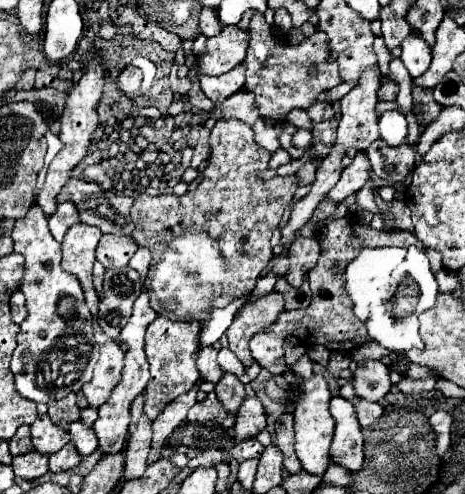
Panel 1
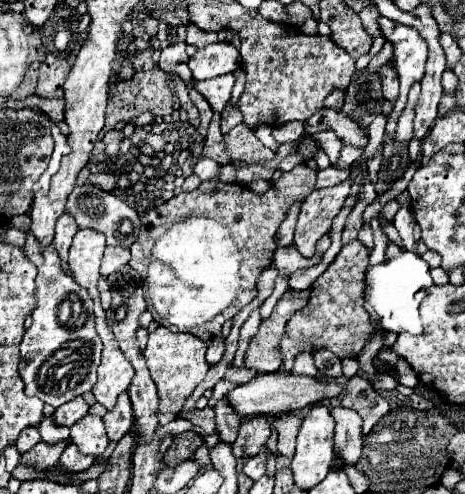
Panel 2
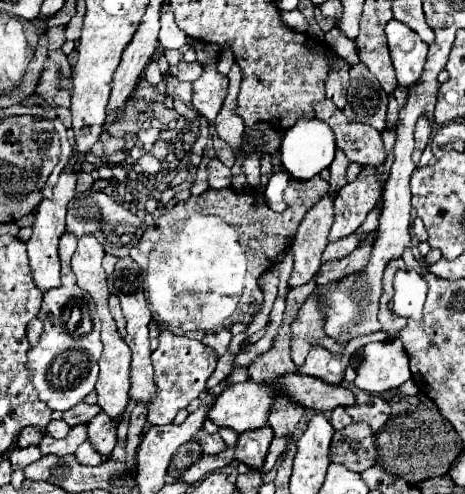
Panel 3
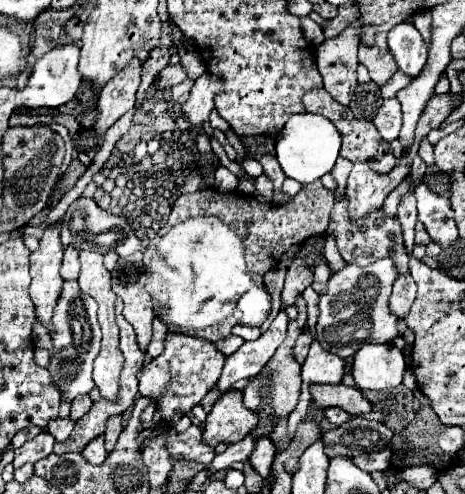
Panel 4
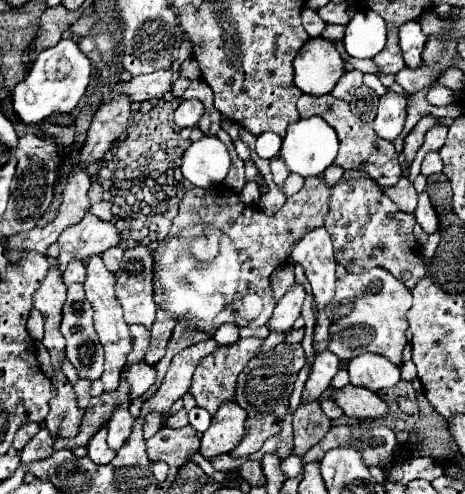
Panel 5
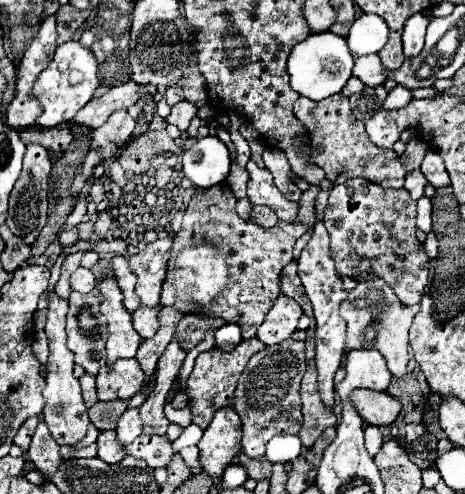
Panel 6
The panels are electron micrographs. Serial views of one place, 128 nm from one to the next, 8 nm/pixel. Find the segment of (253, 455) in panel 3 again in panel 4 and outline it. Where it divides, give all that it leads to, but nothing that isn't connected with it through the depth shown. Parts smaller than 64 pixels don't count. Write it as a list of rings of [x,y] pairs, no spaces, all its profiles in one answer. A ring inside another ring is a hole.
[[[262,436],[260,440],[256,440],[256,448],[252,450],[252,456],[248,458],[248,462],[252,464],[252,468],[262,478],[270,476],[270,468],[272,468],[272,462],[274,462],[274,452],[276,452],[276,446],[270,440],[270,436]]]

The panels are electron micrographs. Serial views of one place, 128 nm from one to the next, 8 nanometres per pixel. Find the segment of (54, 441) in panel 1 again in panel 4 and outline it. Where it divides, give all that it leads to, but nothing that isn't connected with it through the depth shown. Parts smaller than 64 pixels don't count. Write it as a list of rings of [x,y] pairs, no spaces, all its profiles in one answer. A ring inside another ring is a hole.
[[[66,418],[66,420],[52,420],[52,422],[48,422],[48,432],[56,438],[56,442],[64,442],[68,436],[70,436],[70,432],[72,432],[72,428],[74,428],[74,422],[70,420],[70,418]]]

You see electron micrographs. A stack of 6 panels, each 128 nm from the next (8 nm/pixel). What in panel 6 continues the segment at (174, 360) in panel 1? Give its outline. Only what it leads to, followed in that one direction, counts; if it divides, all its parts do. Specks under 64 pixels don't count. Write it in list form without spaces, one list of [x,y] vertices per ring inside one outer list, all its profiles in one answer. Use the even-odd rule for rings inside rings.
[[[136,358],[116,360],[112,370],[106,366],[100,368],[96,376],[98,386],[98,400],[130,400],[136,396],[144,386],[144,372]]]

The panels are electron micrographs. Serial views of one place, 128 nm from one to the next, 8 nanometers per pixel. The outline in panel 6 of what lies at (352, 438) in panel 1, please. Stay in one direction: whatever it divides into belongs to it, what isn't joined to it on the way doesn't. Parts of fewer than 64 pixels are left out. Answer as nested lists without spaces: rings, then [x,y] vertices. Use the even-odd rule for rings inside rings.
[[[323,222],[314,226],[312,238],[308,246],[302,250],[298,258],[298,276],[304,284],[304,290],[312,302],[314,318],[316,318],[316,370],[318,370],[318,392],[328,410],[334,410],[334,374],[344,358],[344,342],[346,342],[346,324],[338,316],[340,302],[346,298],[346,290],[342,288],[340,274],[334,268],[334,260],[330,256],[330,240]]]

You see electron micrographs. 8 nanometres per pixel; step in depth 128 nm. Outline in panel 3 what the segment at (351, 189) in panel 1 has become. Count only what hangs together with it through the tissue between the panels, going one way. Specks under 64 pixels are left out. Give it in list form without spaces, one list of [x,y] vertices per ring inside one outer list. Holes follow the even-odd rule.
[[[322,196],[304,216],[298,232],[292,240],[294,252],[294,272],[288,284],[302,286],[320,270],[320,256],[326,248],[328,230],[334,222],[334,200],[332,196]]]

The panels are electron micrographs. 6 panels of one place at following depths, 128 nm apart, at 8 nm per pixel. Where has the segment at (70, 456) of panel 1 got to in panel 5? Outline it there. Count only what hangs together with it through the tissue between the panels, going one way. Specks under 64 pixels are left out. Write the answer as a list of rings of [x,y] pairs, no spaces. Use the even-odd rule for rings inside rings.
[[[102,428],[90,442],[88,442],[88,456],[94,460],[94,464],[108,464],[116,452],[108,448],[106,444],[106,428]]]

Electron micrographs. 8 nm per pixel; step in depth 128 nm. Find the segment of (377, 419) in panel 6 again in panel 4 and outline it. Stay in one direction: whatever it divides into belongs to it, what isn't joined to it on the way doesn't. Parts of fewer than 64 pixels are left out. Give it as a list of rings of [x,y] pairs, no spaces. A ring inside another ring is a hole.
[[[312,384],[310,394],[312,394],[314,406],[320,410],[338,406],[338,408],[344,408],[352,416],[370,412],[370,402],[362,396],[362,392],[358,388],[348,388],[344,384],[336,384],[336,386]]]

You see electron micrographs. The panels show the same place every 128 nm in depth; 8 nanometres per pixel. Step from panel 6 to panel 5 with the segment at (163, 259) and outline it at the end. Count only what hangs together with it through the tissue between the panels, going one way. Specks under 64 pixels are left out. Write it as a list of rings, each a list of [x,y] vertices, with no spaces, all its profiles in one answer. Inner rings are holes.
[[[146,246],[128,248],[120,262],[120,272],[116,272],[116,296],[124,308],[124,320],[136,322],[144,328],[150,328],[156,314],[156,304],[152,298],[152,254]]]

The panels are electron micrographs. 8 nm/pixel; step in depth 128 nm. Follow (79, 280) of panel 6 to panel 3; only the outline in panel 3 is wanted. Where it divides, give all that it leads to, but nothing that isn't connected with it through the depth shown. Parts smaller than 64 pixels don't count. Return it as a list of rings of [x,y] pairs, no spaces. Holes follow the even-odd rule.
[[[64,232],[58,244],[58,254],[60,254],[60,262],[62,262],[62,274],[70,272],[70,258],[76,250],[76,236],[72,236],[72,232]]]

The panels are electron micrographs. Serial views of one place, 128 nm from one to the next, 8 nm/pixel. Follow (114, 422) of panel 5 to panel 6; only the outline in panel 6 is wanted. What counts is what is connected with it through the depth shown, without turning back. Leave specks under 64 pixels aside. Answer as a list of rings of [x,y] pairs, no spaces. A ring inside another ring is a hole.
[[[128,408],[120,416],[120,420],[116,424],[116,440],[118,440],[118,444],[126,446],[128,442],[138,438],[140,434],[142,434],[142,420],[138,416],[138,410],[136,408]]]

